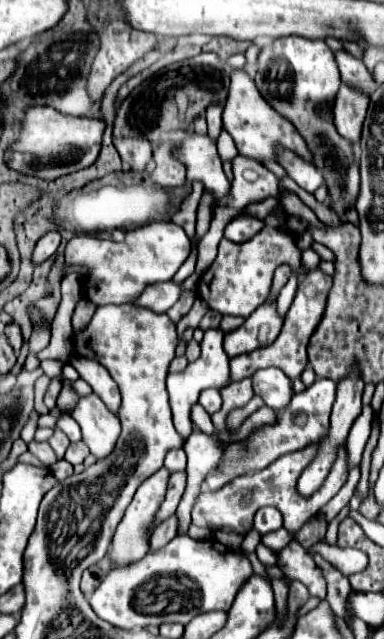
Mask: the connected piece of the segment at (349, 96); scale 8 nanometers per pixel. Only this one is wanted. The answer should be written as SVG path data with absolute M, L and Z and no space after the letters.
M342 83L334 103L334 123L338 127L338 133L350 141L358 141L366 109L368 109L368 95Z

